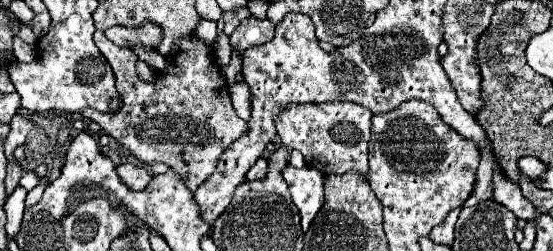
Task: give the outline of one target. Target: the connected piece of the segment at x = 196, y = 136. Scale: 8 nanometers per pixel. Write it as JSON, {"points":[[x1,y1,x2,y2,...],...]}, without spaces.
{"points":[[102,31,94,33,96,47,108,59,114,69,116,81,126,81,126,93,142,93,142,107,138,103,124,105,118,113,108,115,108,123,102,121,104,113,88,111,88,117,96,119,106,133,112,133,136,159,150,163,160,161,172,167,186,185,194,191,208,179,220,159,220,155,246,133,248,123,242,121,232,103,226,79,220,73,220,65,212,55,210,45,206,45,196,33,188,33,174,45,172,53,166,55,166,69,158,73,158,81,144,83,136,71,136,55,126,47,114,45]]}

